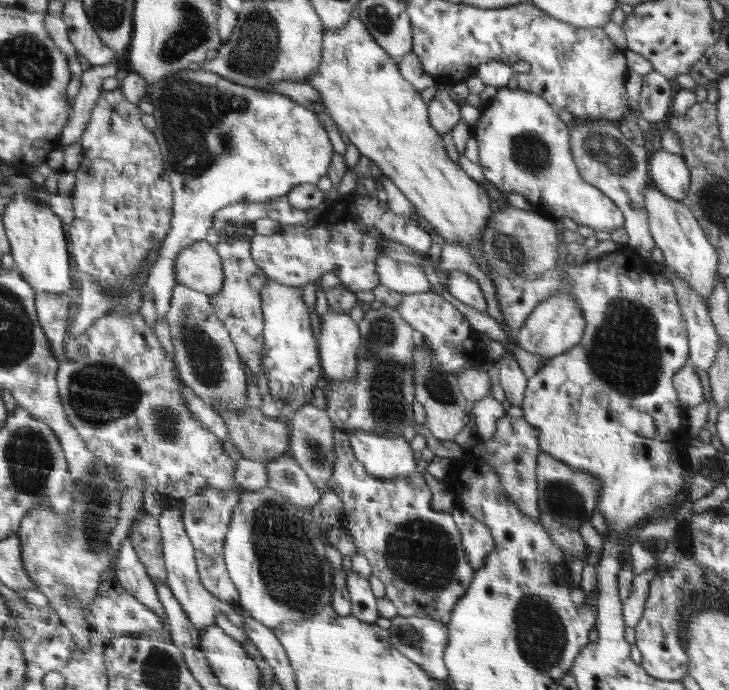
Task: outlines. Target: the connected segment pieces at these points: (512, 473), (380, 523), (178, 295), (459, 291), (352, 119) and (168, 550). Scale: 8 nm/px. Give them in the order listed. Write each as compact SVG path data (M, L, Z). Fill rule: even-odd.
M505 415L497 423L496 433L490 438L490 442L476 442L471 451L474 456L482 457L484 461L488 461L496 469L496 474L500 477L500 482L508 493L508 498L518 505L518 509L540 522L536 466L538 454L541 450L536 430L530 424L527 424L523 418L511 418Z
M335 428L333 432L334 454L336 454L336 461L334 461L332 475L330 475L330 479L328 479L328 489L338 494L344 503L344 512L341 521L347 524L348 530L352 536L352 542L354 542L354 546L356 546L356 552L358 554L362 554L364 558L368 559L368 562L372 567L372 575L376 576L376 578L379 578L384 583L386 589L385 596L388 597L394 605L396 605L396 609L398 609L398 614L400 616L430 617L436 621L447 623L450 620L454 605L456 605L458 599L466 593L466 589L470 586L470 581L472 581L472 577L475 573L475 570L467 564L466 552L461 544L460 531L455 525L453 516L448 512L435 510L432 507L430 504L430 502L432 502L432 494L422 473L418 471L412 472L410 476L394 479L378 478L374 475L368 474L364 465L362 465L362 462L358 461L358 459L354 457L352 447L350 447L350 437L348 437L348 433L344 433L343 431Z
M176 283L167 315L180 380L204 401L221 400L226 410L244 410L248 406L246 375L229 332L216 317L208 295Z
M460 270L447 271L447 276L449 276L448 293L470 308L487 314L488 304L484 298L484 292L473 277Z
M350 16L348 23L344 23L340 29L324 30L322 60L318 69L305 78L305 82L318 91L322 104L340 132L345 133L360 154L376 164L410 203L416 205L416 211L434 226L445 242L466 245L480 271L489 278L496 275L482 248L482 233L487 232L488 220L493 214L490 209L492 200L485 190L485 184L470 178L459 164L450 160L444 150L442 137L430 126L428 104L422 99L421 93L403 78L396 62L374 41L362 20Z
M180 502L164 509L158 520L158 524L162 537L162 554L165 569L167 570L165 581L168 583L168 587L172 589L171 593L174 594L176 600L180 602L184 611L188 614L188 620L192 623L192 626L196 627L196 631L200 632L204 627L212 625L214 618L216 618L216 612L224 612L224 614L235 612L231 602L216 598L216 596L208 592L208 590L204 588L204 585L202 585L200 575L198 575L194 547L186 534L184 523L182 523Z

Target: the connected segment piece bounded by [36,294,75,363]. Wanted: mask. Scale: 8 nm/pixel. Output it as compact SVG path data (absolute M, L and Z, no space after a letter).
M36 294L37 318L49 337L50 347L59 363L65 355L69 311L74 300L75 296L68 294Z

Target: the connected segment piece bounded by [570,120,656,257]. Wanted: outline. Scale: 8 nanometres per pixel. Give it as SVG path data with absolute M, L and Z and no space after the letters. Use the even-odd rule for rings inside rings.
M590 120L577 121L570 128L570 150L572 150L574 162L578 168L580 176L590 184L600 189L624 215L623 229L628 235L628 246L636 254L636 256L648 256L654 248L656 248L652 234L648 228L648 212L644 206L644 189L646 183L651 182L650 174L648 173L648 158L650 155L645 146L638 146L619 132L617 123L608 120Z

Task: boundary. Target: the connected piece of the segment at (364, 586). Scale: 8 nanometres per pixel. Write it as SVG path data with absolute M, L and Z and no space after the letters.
M349 570L346 576L346 588L352 603L351 614L358 620L375 623L381 616L378 613L377 598L372 592L369 580Z

